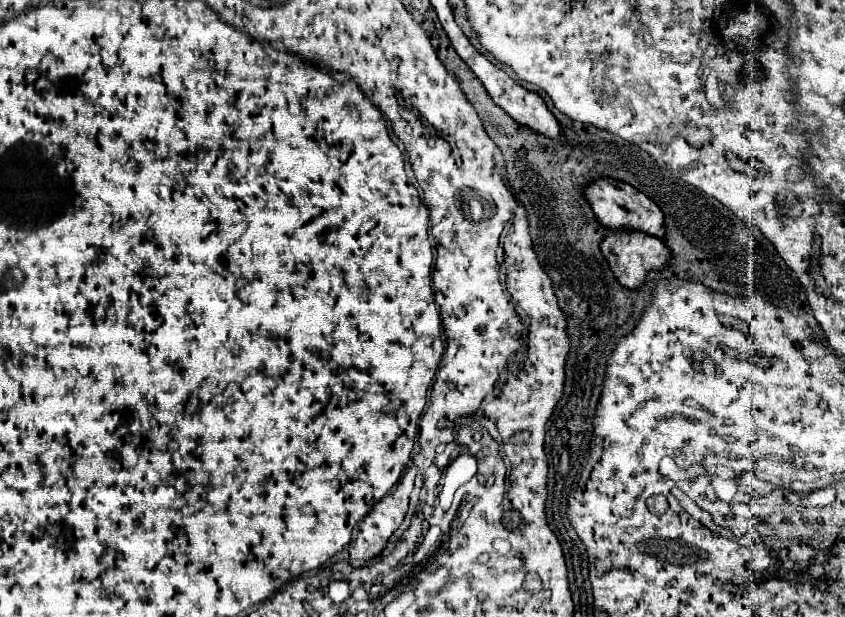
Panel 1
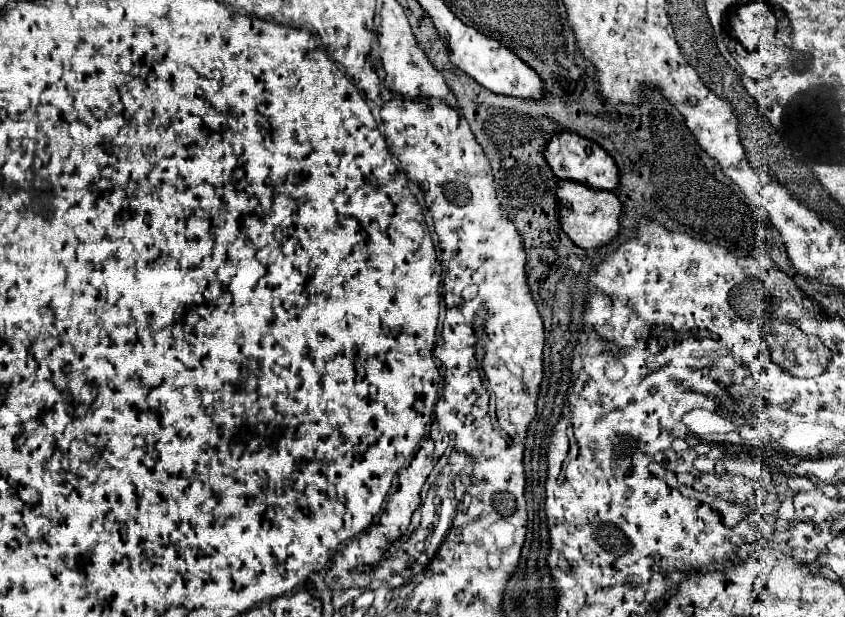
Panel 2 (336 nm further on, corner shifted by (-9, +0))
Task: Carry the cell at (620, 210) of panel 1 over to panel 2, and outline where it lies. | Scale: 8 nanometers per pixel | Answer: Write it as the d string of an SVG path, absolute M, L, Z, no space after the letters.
M575 132L553 134L551 140L545 144L543 156L557 178L575 180L575 182L581 182L585 186L599 188L599 190L615 190L615 186L619 184L619 170L615 166L615 160L597 142L583 138Z

